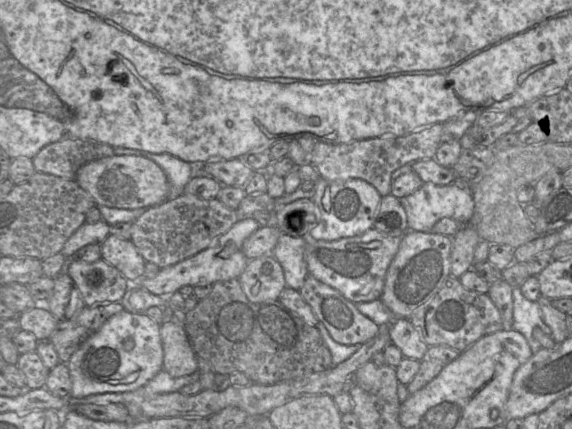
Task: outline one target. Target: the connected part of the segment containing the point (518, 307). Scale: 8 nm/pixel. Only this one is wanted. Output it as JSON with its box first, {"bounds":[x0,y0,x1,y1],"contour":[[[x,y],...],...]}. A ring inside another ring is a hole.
{"bounds":[512,287,551,354],"contour":[[[513,287],[513,324],[512,329],[520,332],[526,338],[533,354],[541,348],[541,344],[533,337],[533,329],[539,327],[551,336],[550,327],[544,322],[543,314],[536,301],[525,298],[520,287]]]}

